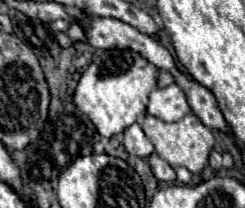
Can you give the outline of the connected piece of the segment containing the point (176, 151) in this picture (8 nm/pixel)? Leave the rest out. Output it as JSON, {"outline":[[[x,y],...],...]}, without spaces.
{"outline":[[[193,113],[185,115],[177,123],[165,123],[165,121],[157,119],[157,117],[147,115],[145,117],[145,123],[143,123],[143,133],[155,145],[155,153],[159,157],[163,157],[173,169],[175,167],[187,167],[193,175],[201,173],[205,169],[207,159],[209,159],[209,153],[215,147],[215,137],[213,137],[211,129],[205,127],[203,123],[199,123],[199,117],[193,115]]]}

